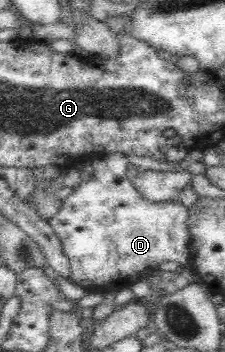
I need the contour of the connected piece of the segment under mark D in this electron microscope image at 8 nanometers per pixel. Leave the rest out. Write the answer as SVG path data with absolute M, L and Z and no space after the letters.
M107 153L105 155L97 155L93 159L94 171L92 172L92 179L82 181L77 186L74 186L72 194L68 196L64 201L61 202L60 209L57 214L49 220L49 224L54 229L56 236L60 239L60 244L62 245L62 252L64 256L68 257L69 263L69 278L76 285L82 287L82 289L88 291L89 293L96 292L106 292L106 291L119 291L121 289L126 289L130 287L134 282L146 278L148 270L155 265L160 265L165 261L179 262L182 267L190 264L191 252L190 252L190 238L188 234L188 229L184 226L184 222L187 221L187 208L178 201L167 201L167 202L151 202L145 200L140 194L132 180L128 180L126 176L126 169L129 166L127 162L127 157L121 154Z

